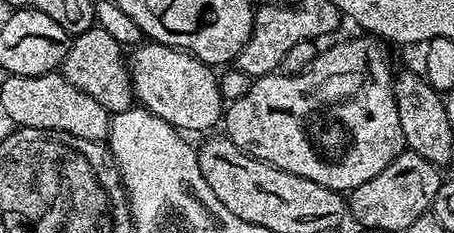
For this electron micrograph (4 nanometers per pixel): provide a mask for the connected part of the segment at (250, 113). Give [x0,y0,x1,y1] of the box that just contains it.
[223,34,405,194]

